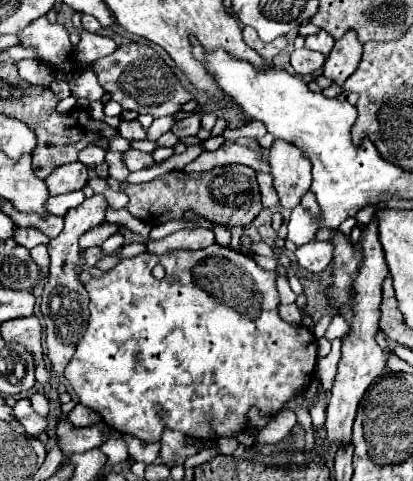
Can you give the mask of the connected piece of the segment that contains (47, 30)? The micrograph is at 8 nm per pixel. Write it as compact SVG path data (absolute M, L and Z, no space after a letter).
M46 16L38 18L28 28L18 32L18 38L22 40L22 46L38 48L40 60L50 64L52 68L56 68L60 62L68 60L70 48L74 48L70 44L68 30L60 24L48 22Z

